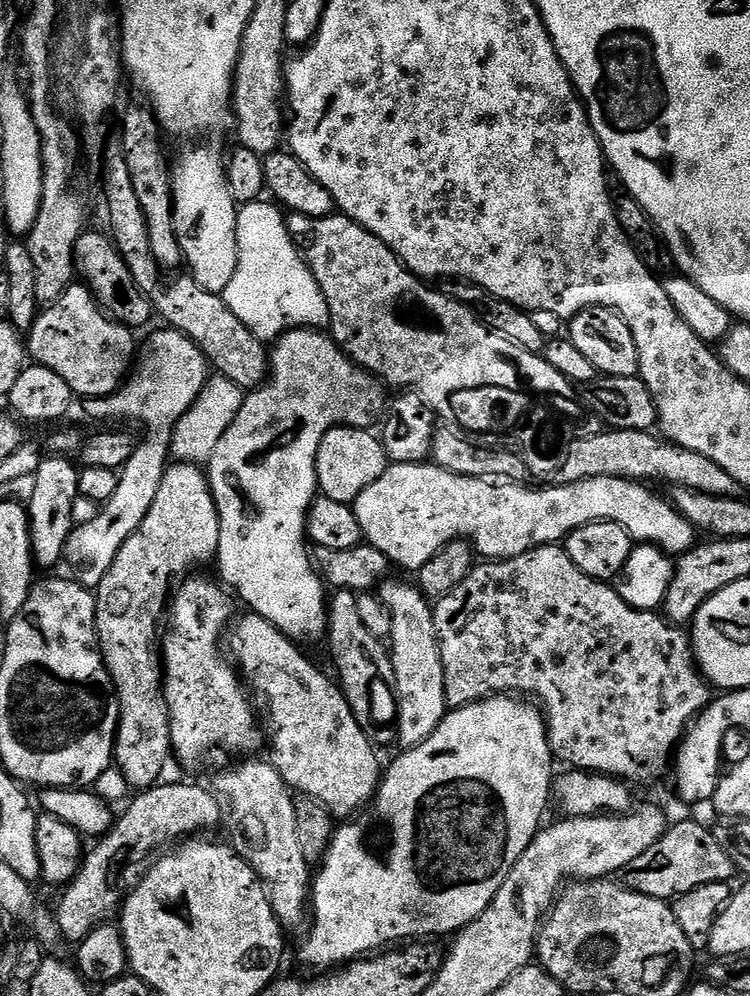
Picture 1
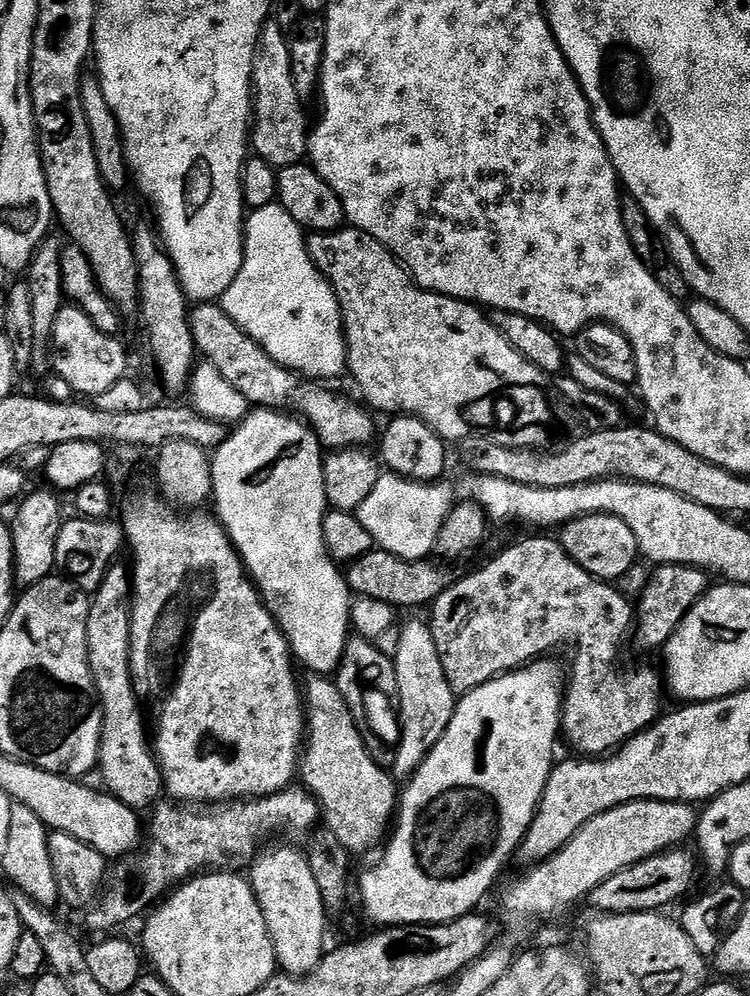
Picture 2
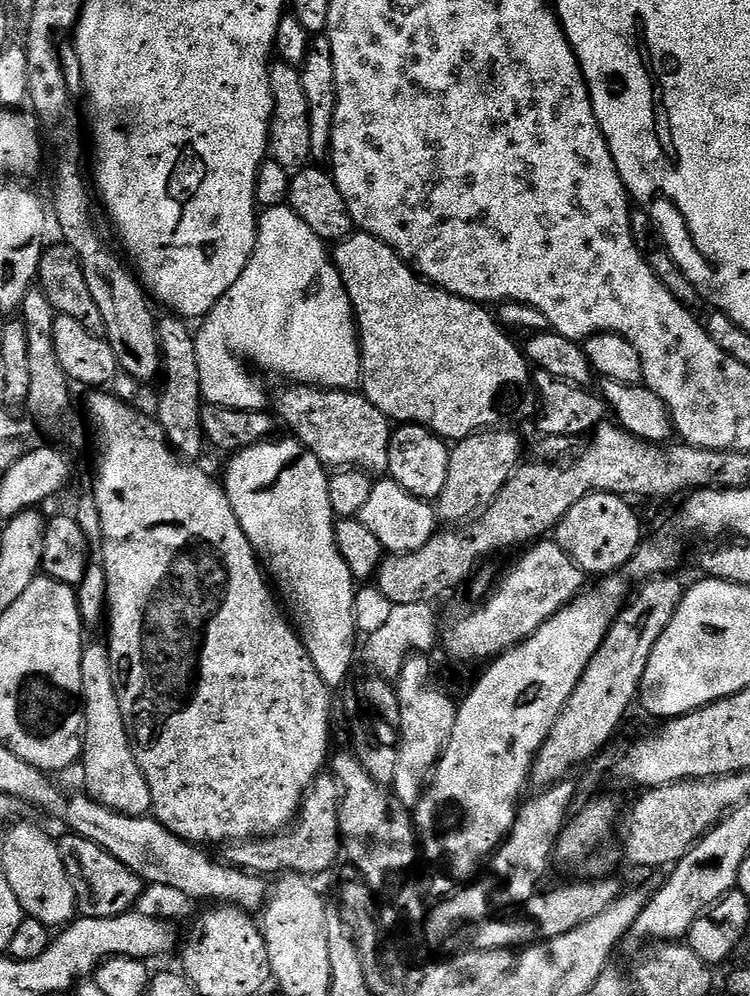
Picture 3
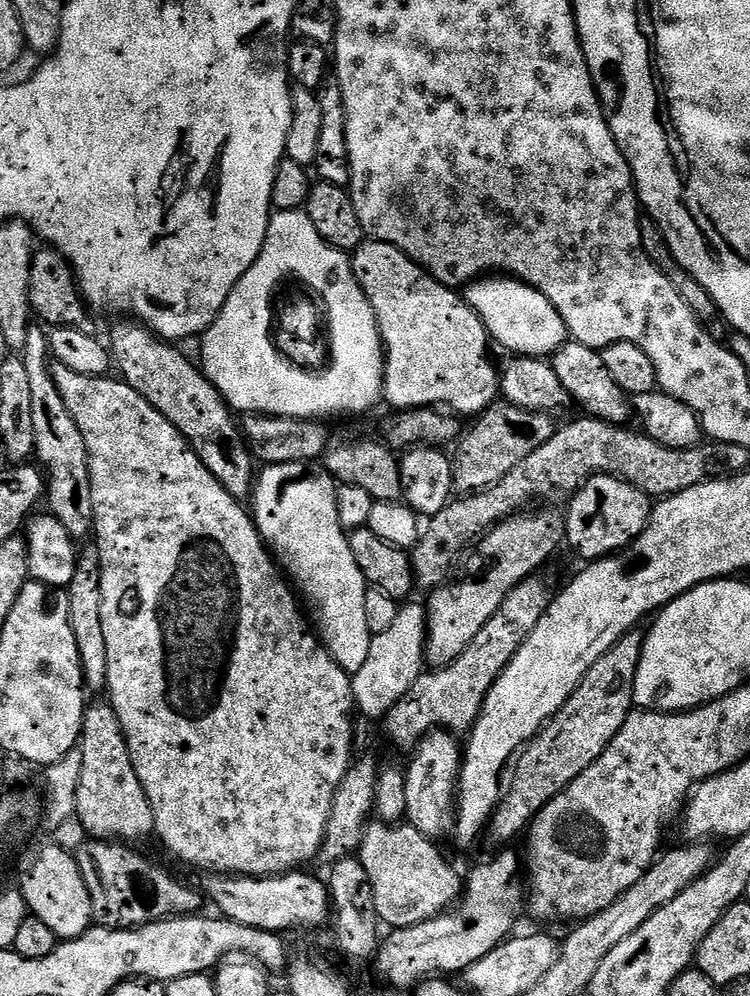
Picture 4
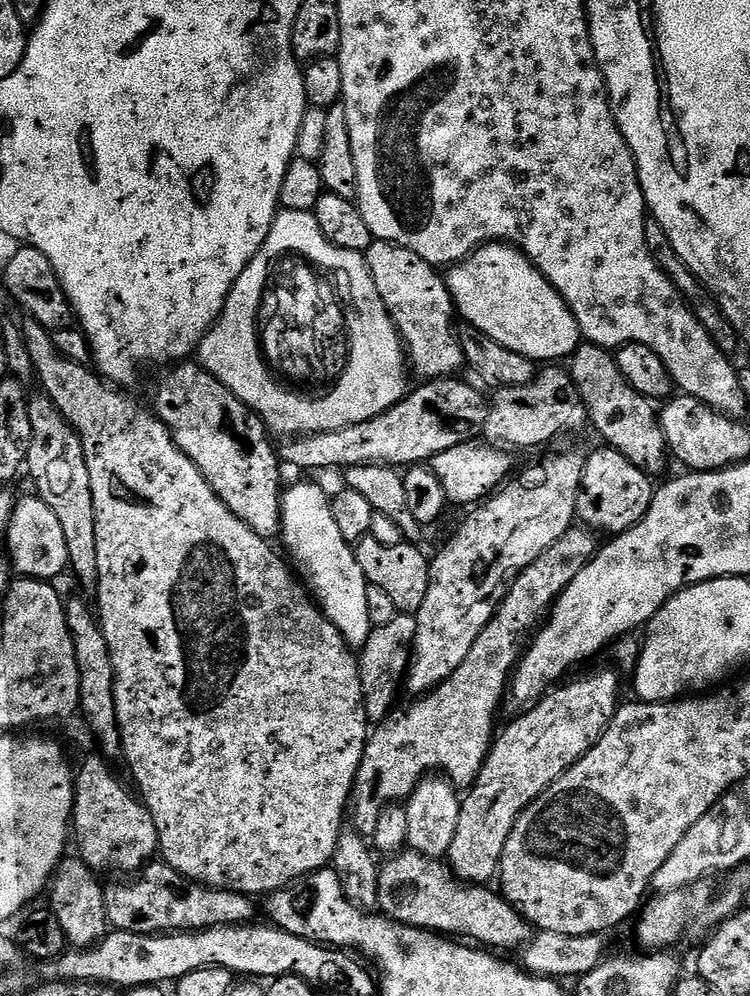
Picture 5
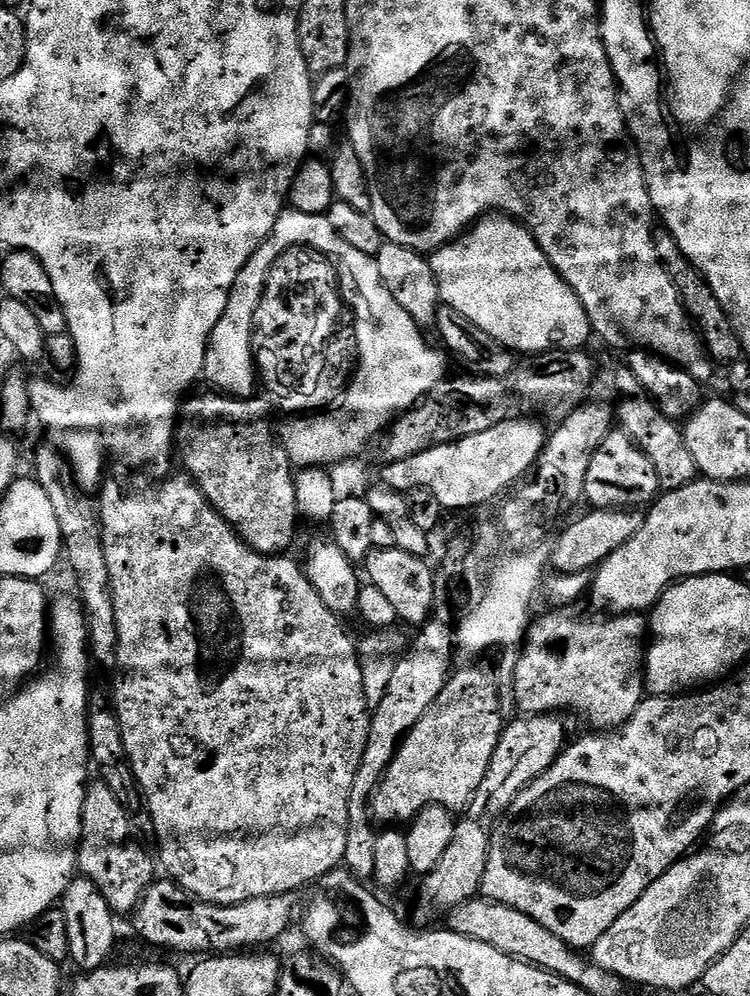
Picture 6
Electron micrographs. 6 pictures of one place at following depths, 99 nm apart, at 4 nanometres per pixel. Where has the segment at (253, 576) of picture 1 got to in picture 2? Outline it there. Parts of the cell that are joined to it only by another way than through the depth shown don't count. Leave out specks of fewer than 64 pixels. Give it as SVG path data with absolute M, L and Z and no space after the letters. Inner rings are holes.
M256 408L249 411L248 415L229 431L227 438L222 442L222 446L214 449L210 456L212 461L211 503L216 504L214 515L224 525L224 531L232 539L232 544L236 547L236 552L240 555L240 560L244 563L248 576L256 585L256 589L260 591L260 598L267 606L268 613L276 619L276 624L282 630L293 657L299 663L301 660L309 668L307 671L312 674L332 674L340 667L340 659L344 656L344 647L347 646L350 639L352 601L354 599L353 593L348 591L348 582L341 565L337 564L326 550L326 542L322 534L324 513L330 508L326 498L326 486L324 485L324 458L325 453L322 451L320 440L316 437L316 433L304 423L303 419L275 408Z

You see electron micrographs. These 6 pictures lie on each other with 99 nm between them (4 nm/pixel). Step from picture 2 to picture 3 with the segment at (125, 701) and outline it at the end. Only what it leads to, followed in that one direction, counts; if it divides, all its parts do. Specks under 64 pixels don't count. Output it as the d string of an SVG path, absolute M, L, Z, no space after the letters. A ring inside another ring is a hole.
M89 643L82 654L82 694L84 695L84 784L87 795L97 803L123 816L147 816L152 812L150 786L146 786L146 778L134 758L132 743L126 730L126 722L122 722L122 706L118 706L116 683L112 681L112 663L108 657L108 649L103 643Z

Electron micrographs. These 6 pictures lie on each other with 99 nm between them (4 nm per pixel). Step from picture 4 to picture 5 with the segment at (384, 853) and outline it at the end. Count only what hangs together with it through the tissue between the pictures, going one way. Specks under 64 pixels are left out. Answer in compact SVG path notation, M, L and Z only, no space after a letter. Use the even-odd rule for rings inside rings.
M401 850L385 860L388 861L379 865L378 908L397 924L443 934L448 938L463 938L488 950L520 950L532 939L533 925L514 906L510 906L499 891L491 892L488 886L465 884L443 859L431 860L420 852Z

